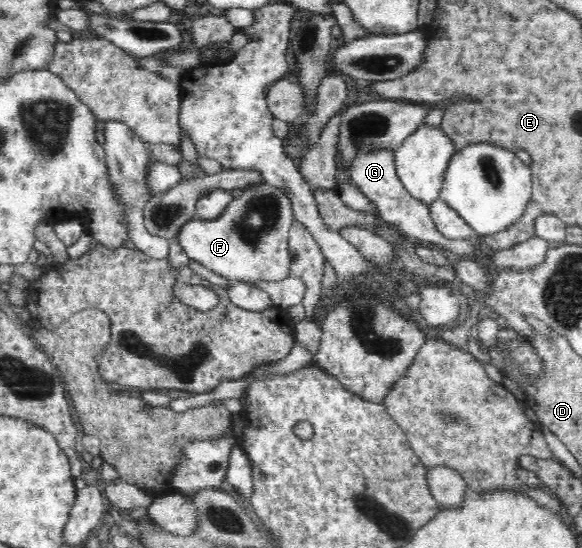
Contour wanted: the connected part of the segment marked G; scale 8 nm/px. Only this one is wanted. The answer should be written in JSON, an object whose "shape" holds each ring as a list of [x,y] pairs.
{"shape":[[[370,149],[358,153],[354,157],[354,161],[350,163],[348,171],[350,172],[352,183],[359,187],[359,191],[364,193],[366,198],[374,202],[376,208],[378,208],[378,217],[386,225],[392,226],[416,243],[429,241],[440,246],[442,250],[447,250],[448,253],[460,254],[464,255],[464,258],[476,260],[479,255],[478,248],[469,237],[466,239],[447,239],[447,237],[444,237],[436,230],[436,225],[433,223],[429,213],[429,206],[408,194],[406,187],[402,185],[398,177],[393,150]]]}

